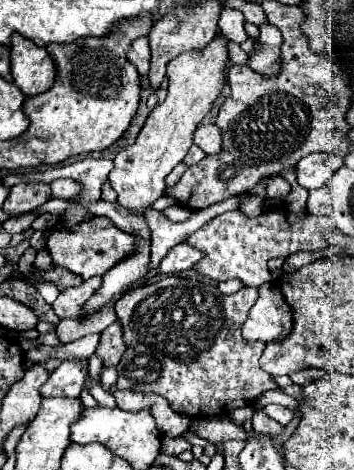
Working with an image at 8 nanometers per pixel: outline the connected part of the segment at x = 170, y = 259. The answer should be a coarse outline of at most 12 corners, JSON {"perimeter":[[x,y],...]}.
{"perimeter":[[187,242],[173,246],[157,274],[189,270],[203,254]]}

